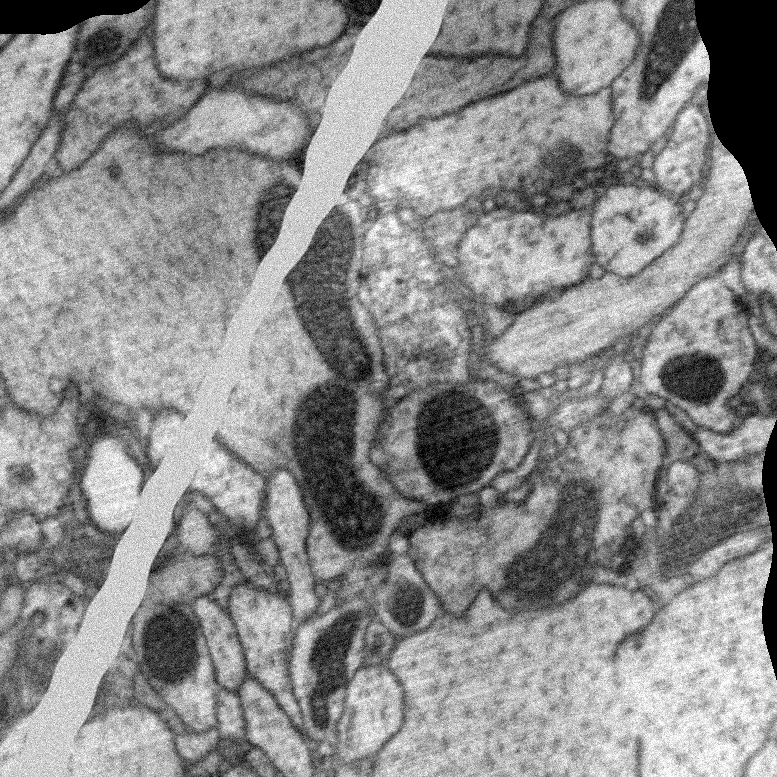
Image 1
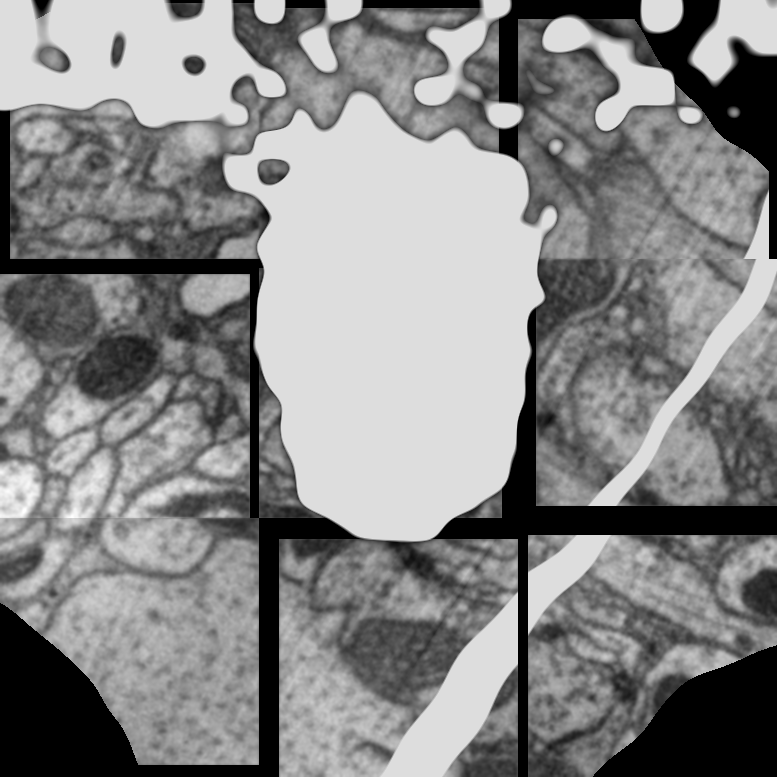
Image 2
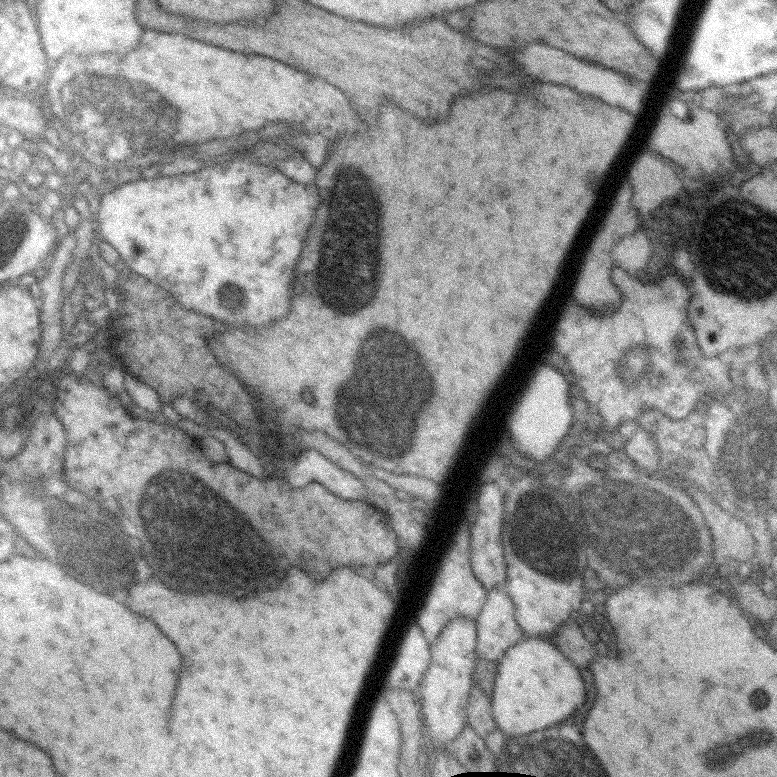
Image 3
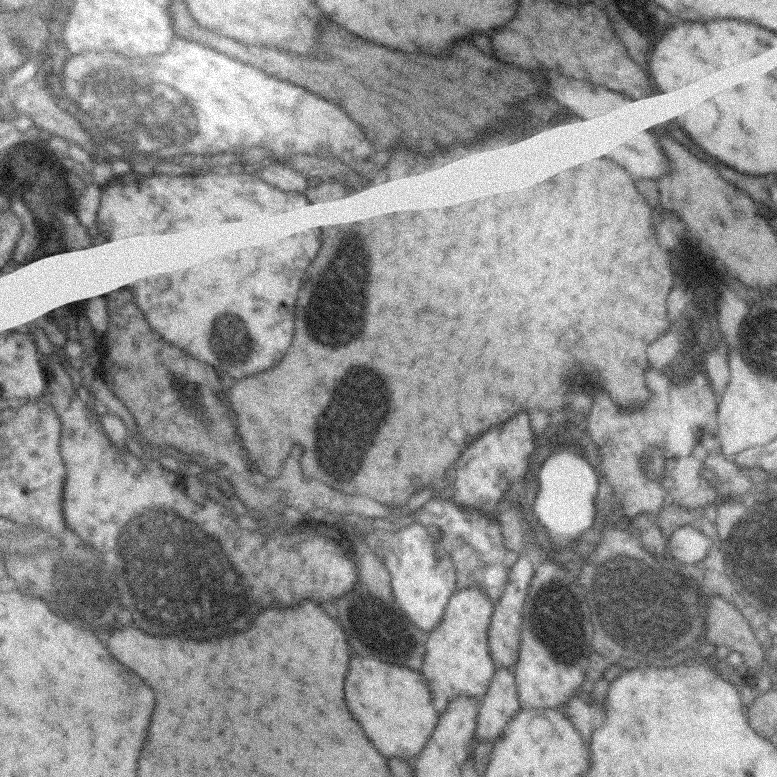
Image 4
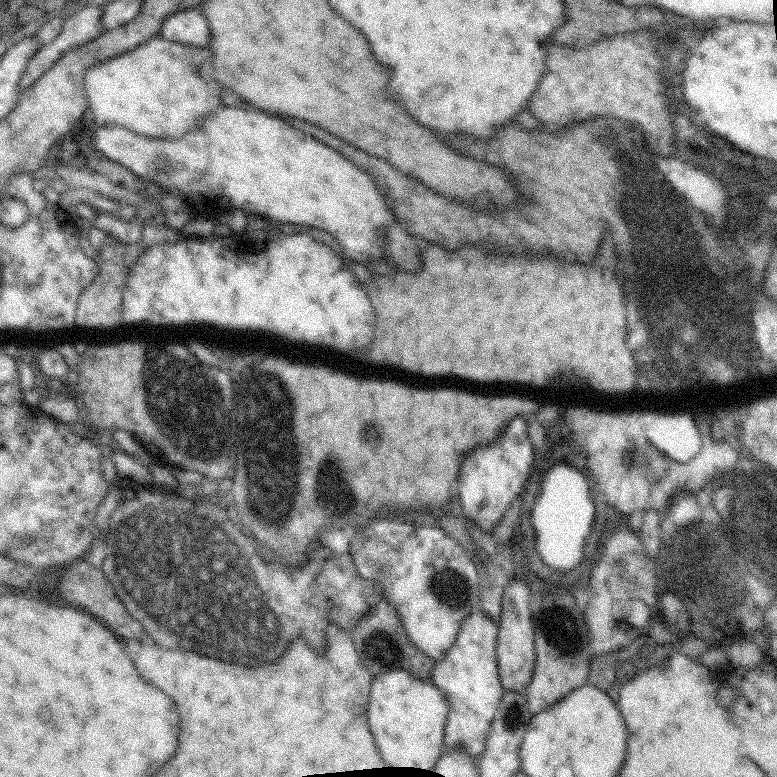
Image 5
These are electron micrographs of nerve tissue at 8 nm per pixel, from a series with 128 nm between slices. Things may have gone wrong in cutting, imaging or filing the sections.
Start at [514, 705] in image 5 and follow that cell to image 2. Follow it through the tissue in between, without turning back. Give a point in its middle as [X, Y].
[62, 461]

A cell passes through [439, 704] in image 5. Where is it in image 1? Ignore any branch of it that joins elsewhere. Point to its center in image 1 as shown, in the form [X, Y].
[373, 711]

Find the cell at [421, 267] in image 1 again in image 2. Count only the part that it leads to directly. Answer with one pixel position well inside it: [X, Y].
[552, 408]

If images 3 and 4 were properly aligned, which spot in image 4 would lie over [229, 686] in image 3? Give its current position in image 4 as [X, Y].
[190, 713]

